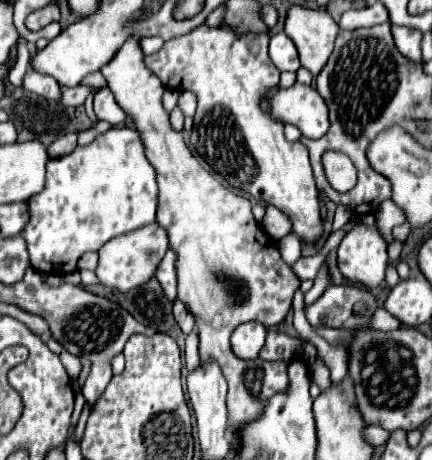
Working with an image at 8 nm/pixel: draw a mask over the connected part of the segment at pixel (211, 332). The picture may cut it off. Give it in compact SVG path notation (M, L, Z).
M130 36L120 46L116 56L102 66L102 76L108 82L118 106L132 120L144 142L144 154L156 170L158 180L158 212L156 222L166 228L170 250L176 254L178 298L196 318L200 336L200 358L218 360L228 380L228 428L236 430L242 424L262 414L264 402L288 386L288 364L266 360L240 360L230 348L230 334L242 322L260 322L274 326L284 320L292 306L292 296L300 280L280 258L274 242L264 234L262 226L252 216L248 198L234 194L212 178L192 156L180 132L170 126L168 112L162 106L166 86L144 66L140 40Z

